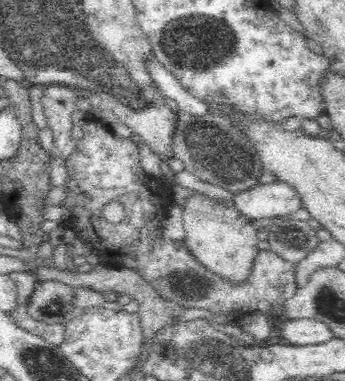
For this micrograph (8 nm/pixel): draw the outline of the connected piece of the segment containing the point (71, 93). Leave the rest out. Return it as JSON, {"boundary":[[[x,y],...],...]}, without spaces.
{"boundary":[[[48,84],[43,86],[42,106],[52,131],[54,142],[51,155],[67,161],[77,151],[77,141],[71,136],[72,114],[77,109],[77,89],[71,86]]]}

